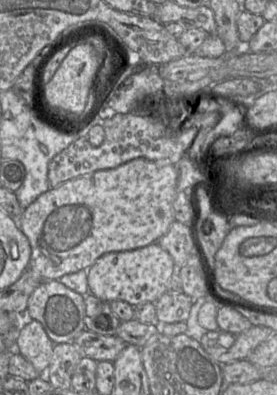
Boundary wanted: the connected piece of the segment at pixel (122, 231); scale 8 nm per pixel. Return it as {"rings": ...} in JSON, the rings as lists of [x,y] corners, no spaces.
{"rings":[[[138,158],[116,168],[81,175],[49,188],[23,209],[17,219],[31,246],[28,269],[37,274],[40,281],[59,279],[63,275],[88,269],[106,253],[135,250],[157,242],[176,221],[173,203],[177,196],[177,182],[178,172],[174,164]]]}

